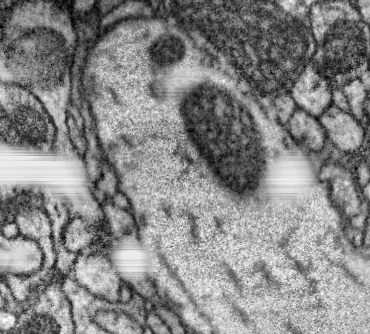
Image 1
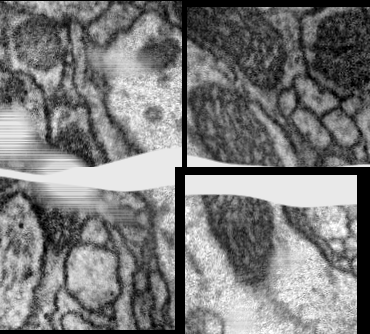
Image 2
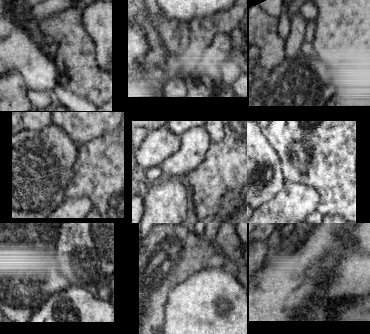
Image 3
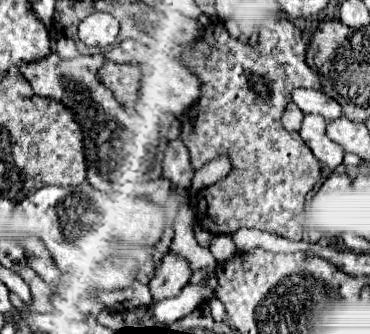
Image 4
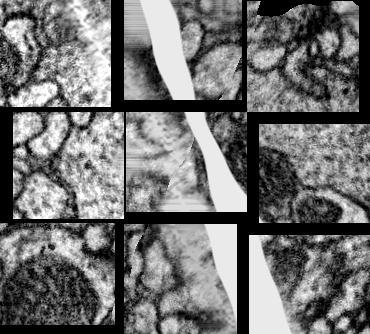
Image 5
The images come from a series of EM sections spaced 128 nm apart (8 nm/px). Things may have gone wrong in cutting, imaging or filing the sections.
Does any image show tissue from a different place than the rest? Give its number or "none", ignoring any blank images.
none

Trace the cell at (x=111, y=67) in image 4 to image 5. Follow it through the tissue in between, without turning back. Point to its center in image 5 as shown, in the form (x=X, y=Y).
(x=364, y=154)

